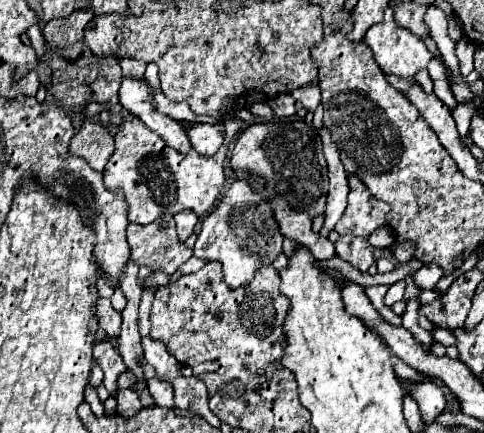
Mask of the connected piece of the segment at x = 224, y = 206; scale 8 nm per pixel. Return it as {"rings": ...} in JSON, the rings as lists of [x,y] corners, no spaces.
{"rings":[[[234,181],[230,189],[220,197],[218,207],[210,211],[193,247],[194,257],[220,261],[224,267],[224,279],[230,287],[240,287],[250,281],[252,269],[272,263],[282,253],[282,233],[278,231],[278,223],[274,213],[270,211],[270,203],[258,199],[250,185],[244,181]]]}

